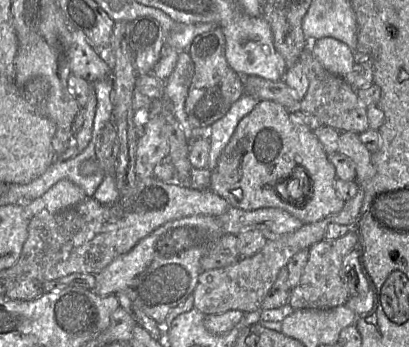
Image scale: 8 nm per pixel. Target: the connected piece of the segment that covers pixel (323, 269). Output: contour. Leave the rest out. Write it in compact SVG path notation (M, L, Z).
M354 229L335 240L322 240L308 249L308 261L299 283L291 290L288 304L299 309L331 309L345 305L349 299L348 288L341 277L344 258L357 247L357 233Z

